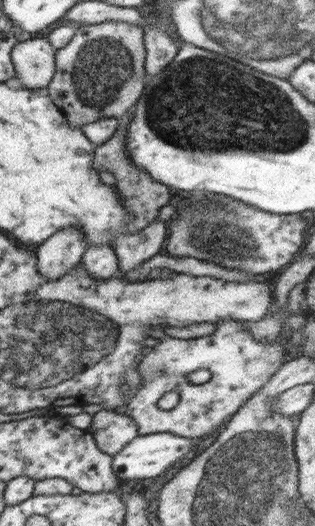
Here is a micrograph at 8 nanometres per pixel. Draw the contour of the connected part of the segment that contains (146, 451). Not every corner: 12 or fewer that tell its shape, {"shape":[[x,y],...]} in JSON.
{"shape":[[173,434],[136,437],[112,458],[120,481],[152,479],[192,451]]}

